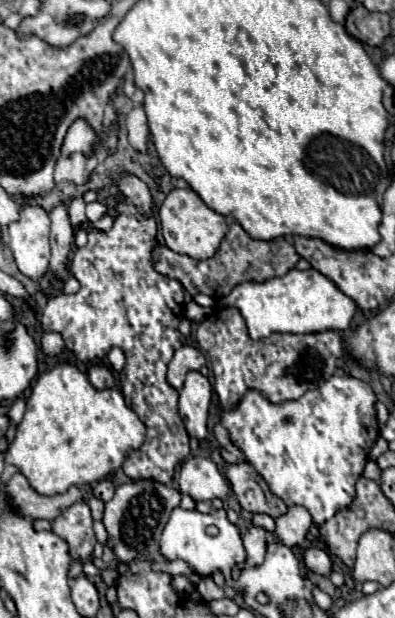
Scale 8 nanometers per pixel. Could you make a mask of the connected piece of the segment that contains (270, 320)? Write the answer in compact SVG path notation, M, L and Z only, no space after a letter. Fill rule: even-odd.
M294 268L280 278L270 278L264 282L242 282L234 286L228 296L218 300L218 304L240 310L252 340L270 336L272 332L312 334L324 330L346 330L356 314L354 302L314 268L304 272Z

